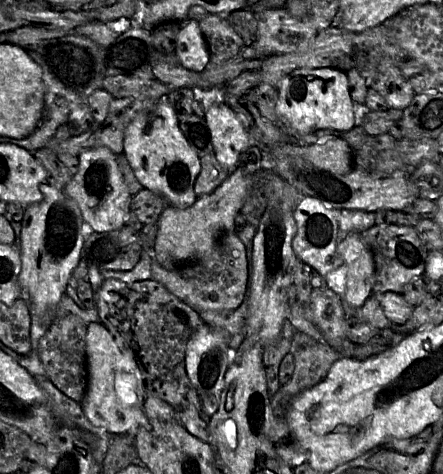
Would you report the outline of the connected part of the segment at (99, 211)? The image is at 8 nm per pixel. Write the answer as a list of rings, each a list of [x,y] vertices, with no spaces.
[[[96,147],[80,153],[78,159],[78,171],[64,188],[65,194],[76,202],[92,231],[102,233],[120,229],[126,224],[132,195],[119,170],[117,155],[106,147]]]

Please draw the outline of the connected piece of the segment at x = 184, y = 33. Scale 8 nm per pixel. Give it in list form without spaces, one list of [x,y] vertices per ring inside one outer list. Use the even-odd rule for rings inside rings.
[[[198,20],[180,23],[174,54],[186,69],[202,72],[209,64],[209,52]]]

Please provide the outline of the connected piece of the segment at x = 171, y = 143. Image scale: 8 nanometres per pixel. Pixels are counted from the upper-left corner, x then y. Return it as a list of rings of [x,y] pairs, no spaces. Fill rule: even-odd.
[[[168,98],[159,101],[147,114],[139,114],[128,125],[122,154],[142,187],[163,196],[169,206],[184,209],[198,198],[194,183],[201,169],[200,157],[184,137]]]

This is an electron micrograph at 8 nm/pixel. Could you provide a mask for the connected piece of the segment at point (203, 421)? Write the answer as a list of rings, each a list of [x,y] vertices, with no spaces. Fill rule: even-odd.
[[[105,279],[94,293],[99,321],[120,340],[136,361],[144,382],[145,394],[169,404],[186,430],[209,443],[211,417],[202,408],[200,396],[191,384],[185,368],[189,338],[204,321],[198,311],[178,299],[155,280],[125,283]]]

